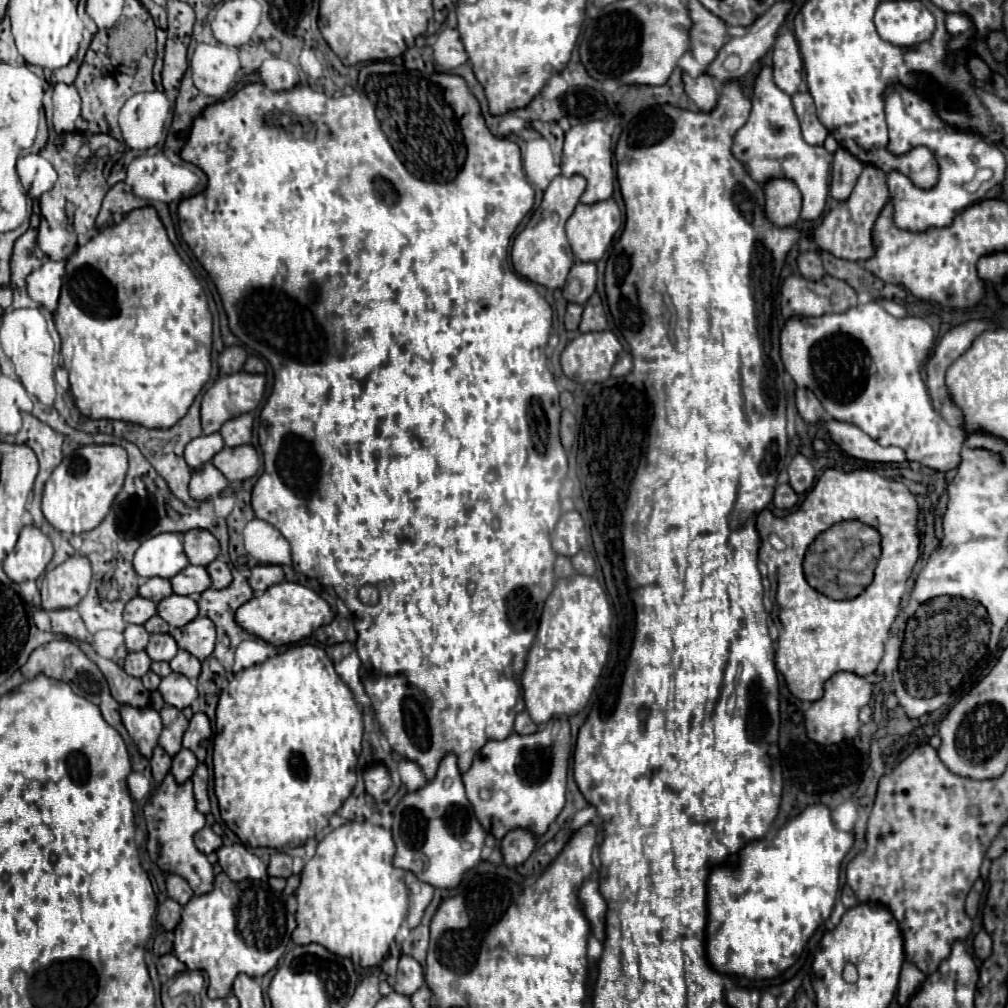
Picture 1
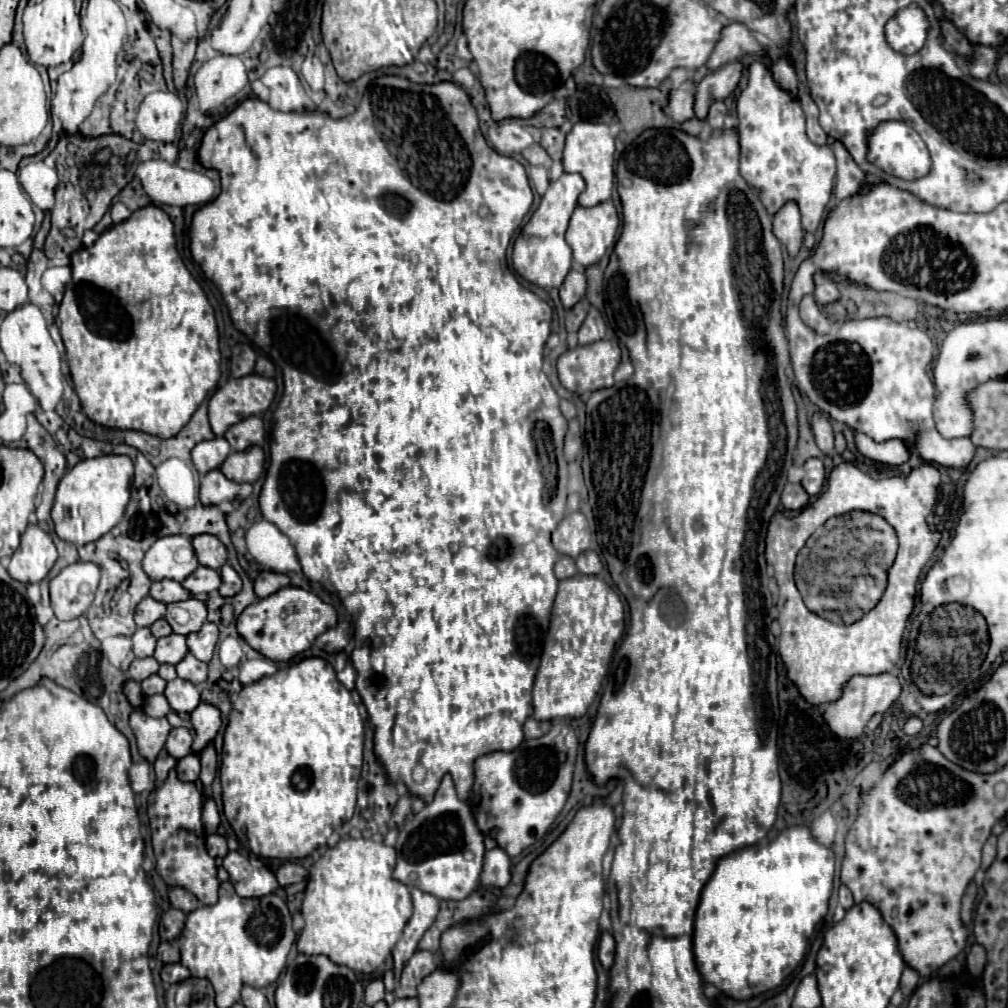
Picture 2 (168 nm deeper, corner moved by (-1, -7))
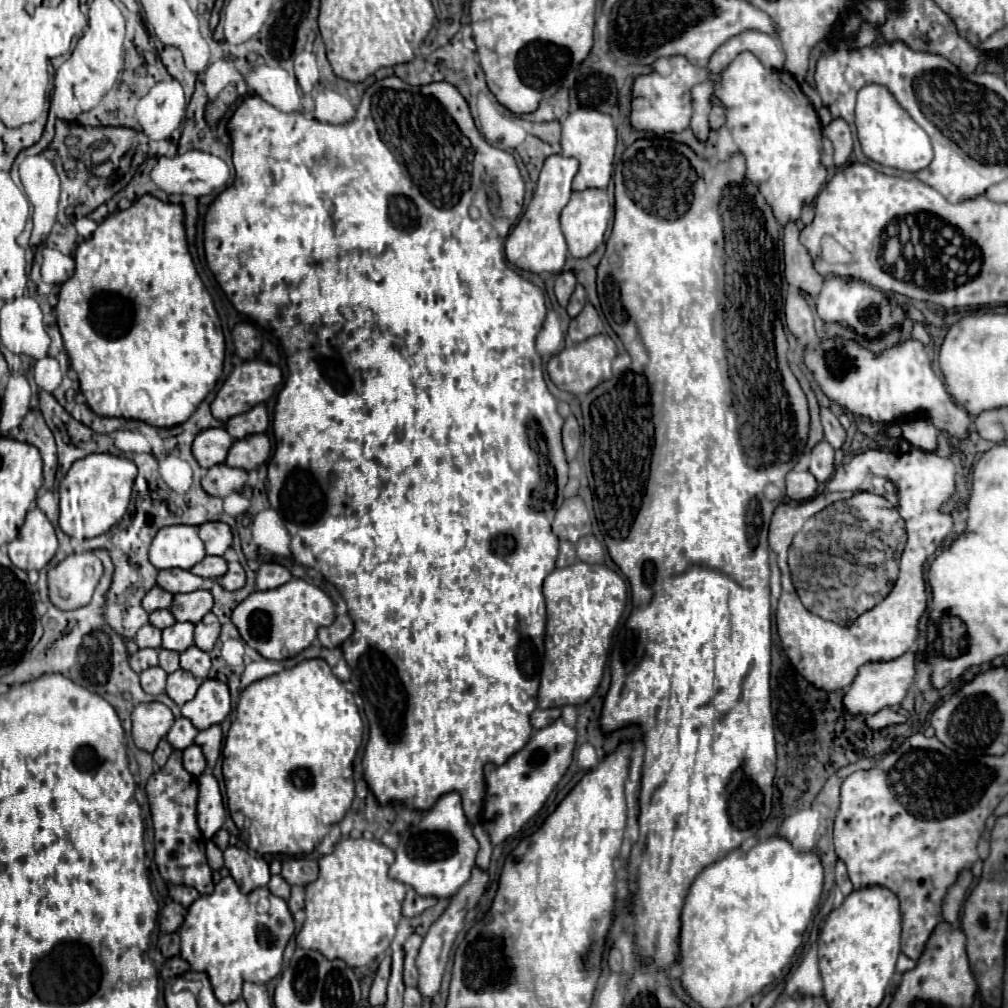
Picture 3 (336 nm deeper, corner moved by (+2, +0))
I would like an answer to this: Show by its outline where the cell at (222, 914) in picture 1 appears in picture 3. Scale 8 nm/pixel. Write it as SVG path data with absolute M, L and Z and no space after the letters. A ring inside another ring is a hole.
M223 877L211 895L199 897L187 911L179 927L181 957L193 971L205 971L211 979L215 997L221 1003L233 1003L241 997L243 981L267 983L283 963L283 951L295 931L287 903L267 887L243 895L233 877Z

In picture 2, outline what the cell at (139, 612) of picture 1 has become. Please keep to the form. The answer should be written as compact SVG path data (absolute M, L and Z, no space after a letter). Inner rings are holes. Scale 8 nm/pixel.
M146 596L138 604L134 620L136 620L138 626L152 626L156 620L160 620L164 616L164 612L166 612L166 604L164 602L158 602L158 600Z

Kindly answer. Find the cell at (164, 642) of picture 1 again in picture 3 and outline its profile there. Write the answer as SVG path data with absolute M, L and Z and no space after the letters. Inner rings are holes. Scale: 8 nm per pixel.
M175 623L167 629L163 629L163 643L161 649L169 651L185 651L187 647L193 645L193 623Z

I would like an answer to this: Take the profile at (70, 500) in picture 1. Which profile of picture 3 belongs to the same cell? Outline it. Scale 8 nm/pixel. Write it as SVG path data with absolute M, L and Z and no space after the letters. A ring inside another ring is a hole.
M93 453L75 461L75 465L71 465L67 475L59 483L61 531L65 531L73 539L87 539L97 537L111 529L127 511L135 477L137 477L135 463L111 453Z

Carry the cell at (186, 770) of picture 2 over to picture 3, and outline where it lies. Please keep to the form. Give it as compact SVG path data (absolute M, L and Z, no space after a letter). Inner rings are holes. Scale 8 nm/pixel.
M191 745L183 751L183 767L195 777L199 777L205 771L205 757L203 757L199 745Z

